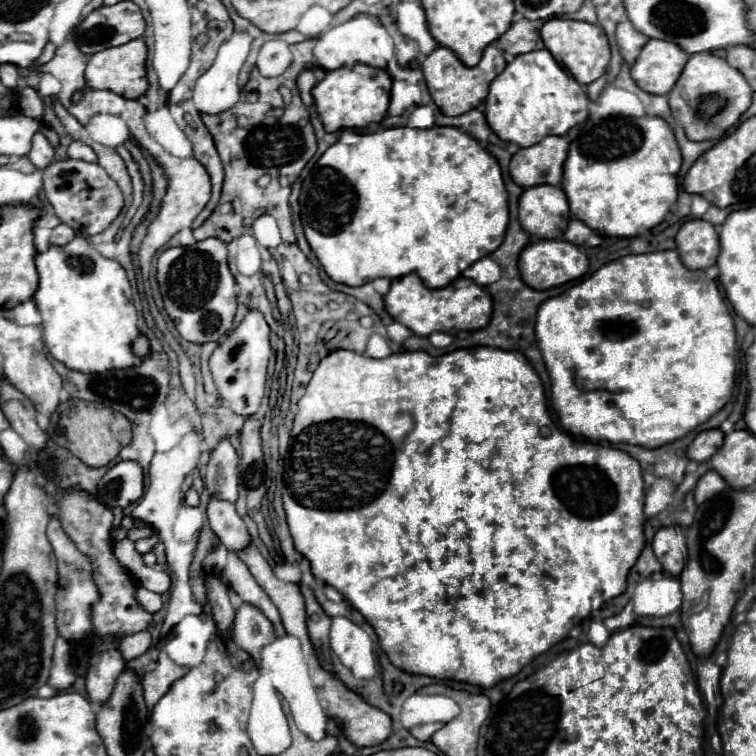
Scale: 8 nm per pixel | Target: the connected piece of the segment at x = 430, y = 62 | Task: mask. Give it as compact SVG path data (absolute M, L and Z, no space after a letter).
M490 44L484 50L482 60L478 62L478 66L468 68L464 66L456 54L450 48L438 46L422 64L422 72L424 72L424 80L428 86L428 92L432 96L432 100L436 102L436 106L442 106L440 110L446 116L460 116L470 112L472 108L478 108L482 104L482 100L488 94L488 86L490 82L506 68L506 60L504 60L504 52L498 44Z

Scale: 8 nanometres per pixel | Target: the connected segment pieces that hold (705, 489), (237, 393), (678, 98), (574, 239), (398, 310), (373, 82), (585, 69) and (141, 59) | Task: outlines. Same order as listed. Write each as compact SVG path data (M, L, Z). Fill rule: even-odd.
M708 470L700 478L700 482L698 482L696 490L694 490L694 500L696 500L696 504L704 504L706 500L720 494L724 488L726 488L726 482L722 480L722 476L718 476L714 470Z
M248 310L246 318L228 336L224 336L218 348L212 352L210 372L220 398L232 412L240 416L252 416L260 408L260 400L266 388L266 368L270 354L270 326L266 324L260 310Z
M702 52L690 56L690 60L686 62L680 74L680 80L668 94L668 102L674 118L684 124L688 140L721 140L740 120L740 116L750 108L752 88L746 82L744 74L732 68L724 58L714 56L712 52ZM694 118L696 118L695 123Z
M572 220L572 222L568 224L564 238L566 238L568 242L572 242L572 244L578 244L578 246L580 246L580 244L600 246L600 244L602 244L602 238L600 238L596 232L592 232L586 224L582 224L580 220Z
M402 276L392 282L390 292L384 296L384 304L388 314L408 326L418 336L430 336L434 332L446 332L446 334L458 334L462 330L480 330L490 322L492 316L492 296L486 288L474 284L472 280L460 276L446 288L426 288L418 276Z
M356 64L352 68L326 72L326 78L314 86L312 96L326 132L336 132L344 128L364 128L370 122L380 122L388 114L390 88L392 78L384 70Z
M552 18L542 26L540 34L546 50L550 50L552 56L562 66L566 66L580 84L590 84L606 72L606 66L610 62L610 44L598 24L588 24L588 22L568 20L568 18Z
M140 38L138 40L130 40L128 44L96 52L88 60L86 88L110 90L110 92L114 92L118 96L132 98L132 100L138 100L140 96L144 96L146 90L148 90L148 80L146 80L146 44L144 44L144 40L140 40Z

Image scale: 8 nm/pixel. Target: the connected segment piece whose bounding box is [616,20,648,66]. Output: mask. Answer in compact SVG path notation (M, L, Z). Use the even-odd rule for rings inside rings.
M626 20L626 22L620 22L620 24L618 24L616 40L618 40L618 46L620 46L622 58L626 60L628 66L632 66L632 64L636 62L642 46L648 42L648 36L644 36L642 32L638 32L638 30Z

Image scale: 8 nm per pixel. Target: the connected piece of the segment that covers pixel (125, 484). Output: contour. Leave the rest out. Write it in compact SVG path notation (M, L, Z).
M118 462L98 484L96 498L108 508L126 508L138 502L144 494L144 470L138 462Z

